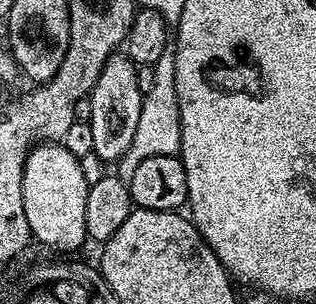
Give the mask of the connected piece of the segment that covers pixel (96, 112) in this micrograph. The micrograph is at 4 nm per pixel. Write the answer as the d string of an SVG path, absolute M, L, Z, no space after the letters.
M122 53L111 55L88 95L90 100L89 126L93 132L93 152L107 164L117 162L128 150L143 107L143 94L137 83L135 63Z

